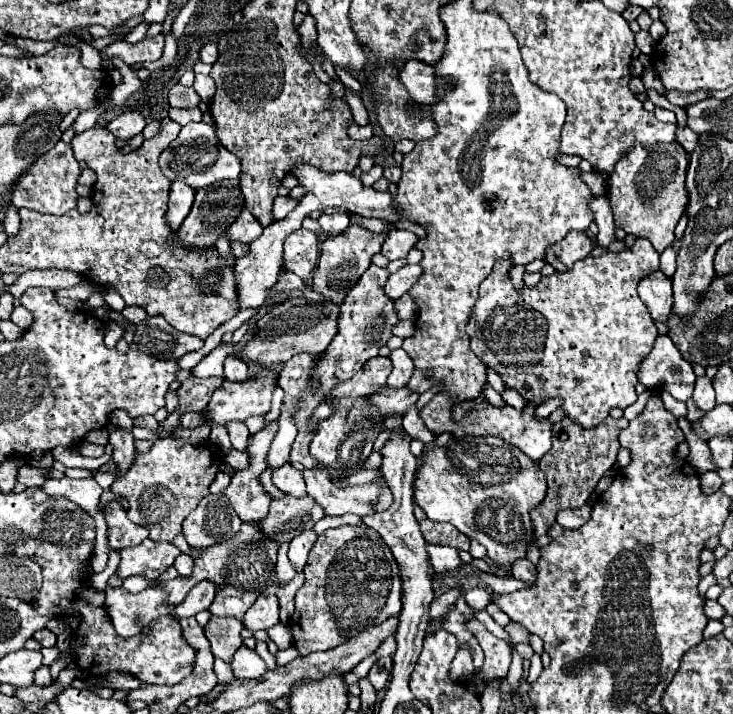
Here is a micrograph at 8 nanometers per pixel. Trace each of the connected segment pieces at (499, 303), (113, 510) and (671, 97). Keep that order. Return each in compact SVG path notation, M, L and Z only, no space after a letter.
M637 239L633 243L633 247L621 251L621 253L611 253L607 251L605 255L601 257L587 257L579 263L575 263L575 267L571 267L571 271L565 271L565 273L553 273L551 277L543 277L539 285L535 287L521 287L516 289L511 282L509 272L512 268L511 261L509 259L501 259L499 263L495 263L491 275L481 283L481 289L479 289L479 299L471 311L471 319L467 323L467 333L469 333L469 339L471 339L471 349L473 353L491 369L495 369L501 379L505 381L507 387L513 387L517 389L527 401L533 401L533 403L545 403L553 397L561 397L565 403L563 403L563 411L567 413L569 419L581 423L583 427L595 427L599 425L611 409L619 407L619 409L625 409L629 407L631 403L637 401L637 393L635 393L635 383L637 383L637 373L635 369L639 367L639 363L645 359L645 355L651 351L655 339L657 339L657 329L655 329L655 323L651 321L651 315L645 307L645 303L639 299L637 295L637 283L639 279L643 279L643 275L647 275L649 271L653 269L659 269L659 253L651 247L651 243L647 239Z
M117 501L99 505L99 509L105 513L109 545L139 545L149 537L149 531L145 527L139 527L127 519L125 509L121 509Z
M667 91L667 101L671 101L673 105L679 105L679 107L687 107L687 105L693 105L693 103L699 103L709 95L709 91L693 91L693 93L681 93L681 91Z

